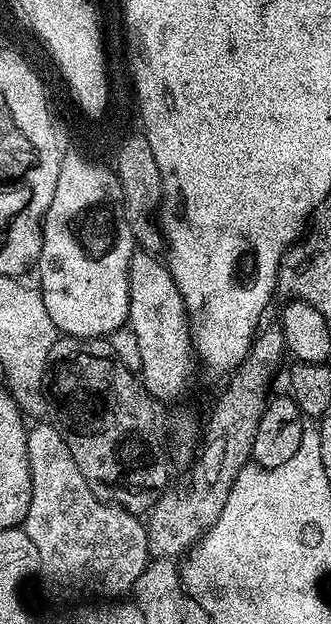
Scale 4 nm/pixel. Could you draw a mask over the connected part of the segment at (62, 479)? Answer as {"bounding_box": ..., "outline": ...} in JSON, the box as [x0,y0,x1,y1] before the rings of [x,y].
{"bounding_box":[23,423,151,602],"outline":[[[56,423],[37,424],[34,428],[32,425],[28,429],[27,458],[31,470],[31,506],[23,521],[23,531],[35,542],[39,577],[46,590],[61,600],[77,600],[73,602],[121,598],[124,592],[125,595],[132,593],[139,574],[143,574],[151,562],[146,525],[142,521],[140,524],[134,513],[106,502],[94,492],[83,474],[79,474],[79,466],[75,466],[75,458],[71,458],[71,450],[67,450],[67,442],[63,442],[63,434]]]}

